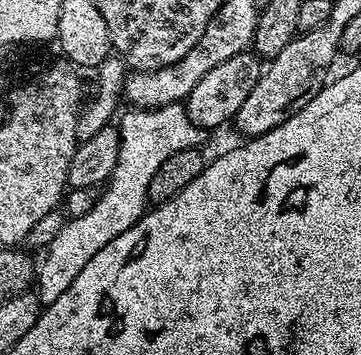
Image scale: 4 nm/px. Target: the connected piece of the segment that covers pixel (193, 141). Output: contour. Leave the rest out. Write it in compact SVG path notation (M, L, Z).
M183 105L163 106L157 110L128 108L125 111L118 118L118 164L103 187L99 200L94 208L90 208L90 212L86 212L86 216L68 218L62 232L58 232L58 236L54 236L43 251L44 259L41 262L39 259L34 274L34 290L40 295L41 307L54 304L54 300L58 300L58 296L62 296L62 292L74 284L82 268L86 268L86 264L90 264L90 260L94 260L94 256L98 256L98 252L110 244L110 240L122 236L126 228L133 226L146 213L150 179L162 163L170 160L174 152L203 147L205 131L193 124Z

